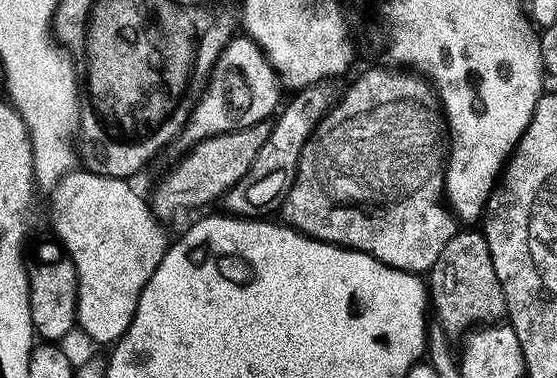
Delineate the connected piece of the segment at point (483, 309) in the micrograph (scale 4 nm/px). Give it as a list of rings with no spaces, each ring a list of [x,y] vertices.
[[[462,229],[446,243],[428,273],[430,305],[435,320],[442,326],[450,341],[461,340],[472,328],[499,322],[508,306],[494,270],[489,243],[478,229]]]

